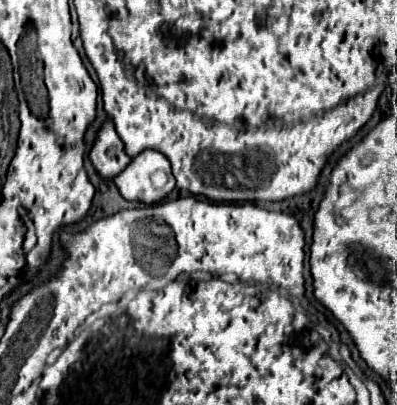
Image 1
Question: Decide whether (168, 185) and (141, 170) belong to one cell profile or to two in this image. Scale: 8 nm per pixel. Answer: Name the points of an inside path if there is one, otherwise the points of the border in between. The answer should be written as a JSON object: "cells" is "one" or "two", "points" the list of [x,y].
{"cells":"one","points":[[168,186],[153,194]]}

